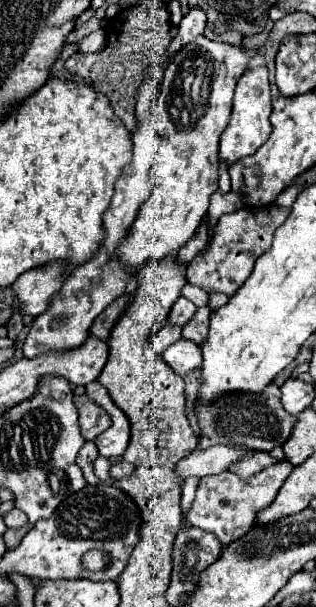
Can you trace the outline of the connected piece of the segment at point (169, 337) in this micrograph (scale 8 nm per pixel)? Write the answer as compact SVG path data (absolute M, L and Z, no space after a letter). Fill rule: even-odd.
M165 325L165 329L159 329L159 333L153 333L151 343L155 353L163 353L167 347L171 347L173 343L181 341L181 329L177 329L175 325Z

